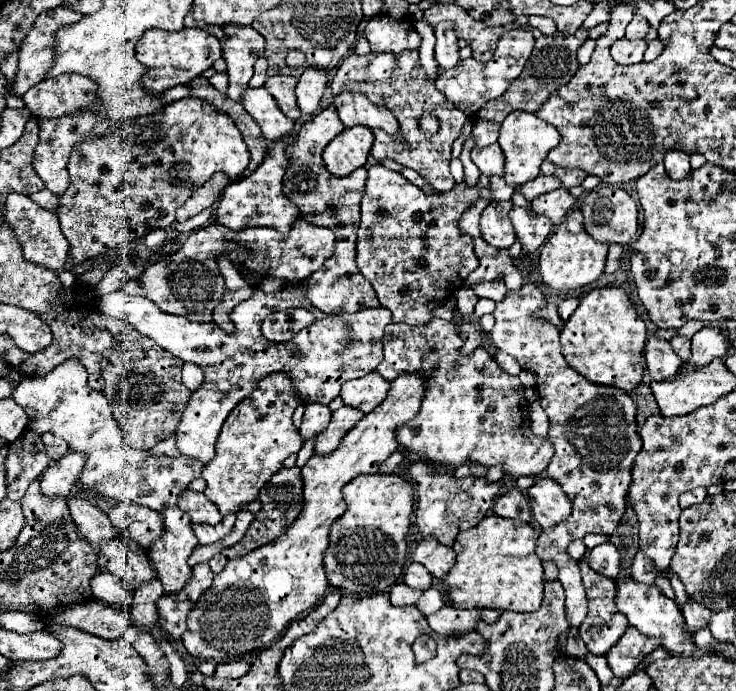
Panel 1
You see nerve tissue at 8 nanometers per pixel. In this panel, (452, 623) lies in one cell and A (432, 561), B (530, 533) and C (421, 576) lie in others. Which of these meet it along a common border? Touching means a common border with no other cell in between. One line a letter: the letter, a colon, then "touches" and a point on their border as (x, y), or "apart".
A: apart
B: touches (462, 608)
C: apart

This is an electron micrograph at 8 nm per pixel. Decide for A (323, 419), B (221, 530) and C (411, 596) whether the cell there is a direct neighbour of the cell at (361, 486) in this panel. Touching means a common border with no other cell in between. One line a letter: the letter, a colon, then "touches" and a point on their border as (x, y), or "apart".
A: apart
B: apart
C: touches (394, 585)

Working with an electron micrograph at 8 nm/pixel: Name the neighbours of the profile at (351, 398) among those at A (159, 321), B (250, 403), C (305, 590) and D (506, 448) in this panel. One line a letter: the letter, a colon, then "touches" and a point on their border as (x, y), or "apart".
A: touches (354, 378)
B: apart
C: touches (380, 402)
D: touches (382, 377)

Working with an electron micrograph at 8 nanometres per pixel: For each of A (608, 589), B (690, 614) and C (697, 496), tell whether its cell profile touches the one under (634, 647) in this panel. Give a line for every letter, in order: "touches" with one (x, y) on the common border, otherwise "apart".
A: touches (618, 640)
B: apart
C: apart

